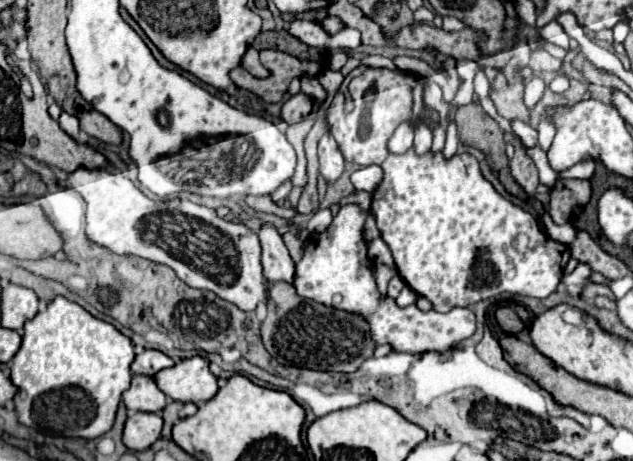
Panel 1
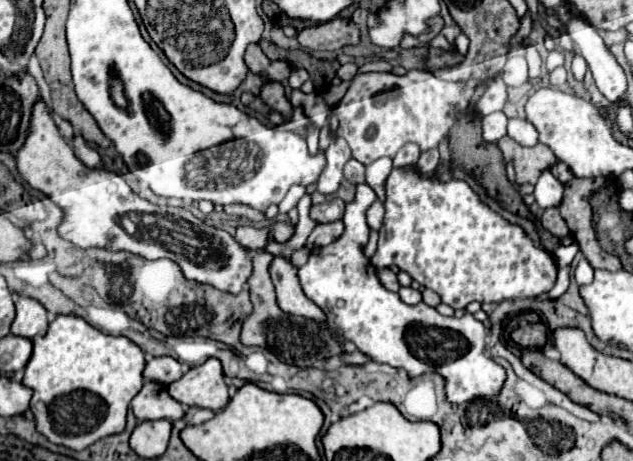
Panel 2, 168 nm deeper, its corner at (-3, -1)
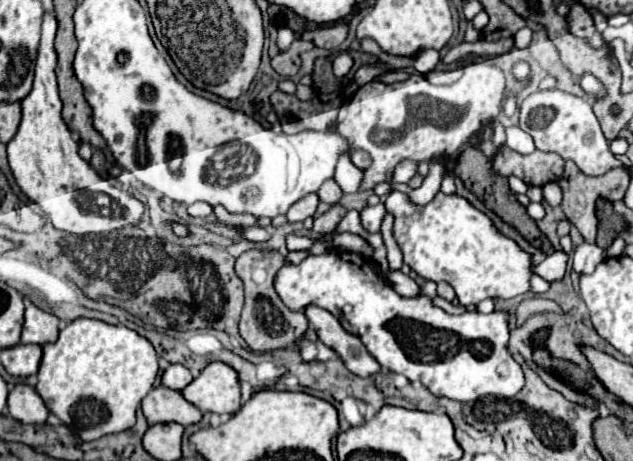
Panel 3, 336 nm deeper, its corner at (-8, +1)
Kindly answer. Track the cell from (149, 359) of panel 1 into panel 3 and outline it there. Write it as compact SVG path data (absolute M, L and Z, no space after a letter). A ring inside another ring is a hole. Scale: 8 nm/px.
M172 363L162 371L162 385L168 389L174 389L174 391L184 389L192 379L194 379L192 373L180 363Z

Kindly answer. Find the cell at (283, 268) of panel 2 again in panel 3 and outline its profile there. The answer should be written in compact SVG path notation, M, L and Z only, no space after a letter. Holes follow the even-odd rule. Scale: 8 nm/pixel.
M308 305L304 315L310 321L310 327L316 331L318 339L324 345L332 347L354 375L368 377L380 371L380 365L370 357L362 341L356 335L348 333L330 311L320 309L316 305Z

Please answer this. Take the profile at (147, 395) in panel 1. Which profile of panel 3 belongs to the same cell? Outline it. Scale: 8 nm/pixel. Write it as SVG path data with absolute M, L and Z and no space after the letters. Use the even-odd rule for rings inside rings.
M164 385L150 389L150 393L142 399L142 413L150 425L174 421L188 427L198 423L202 417L202 413L188 403L180 391L166 389Z

